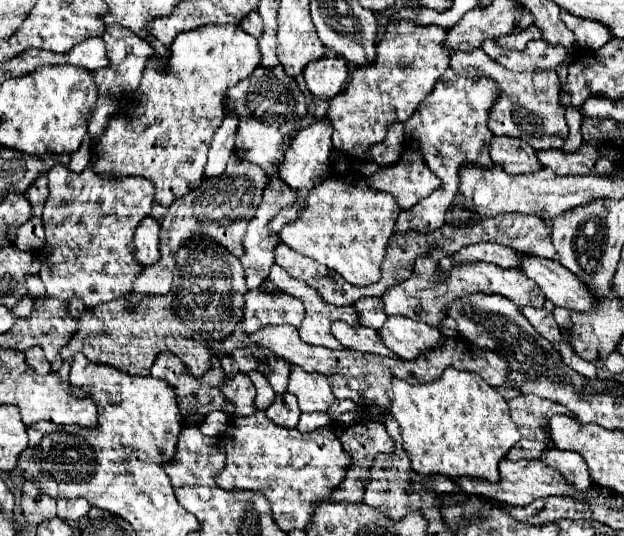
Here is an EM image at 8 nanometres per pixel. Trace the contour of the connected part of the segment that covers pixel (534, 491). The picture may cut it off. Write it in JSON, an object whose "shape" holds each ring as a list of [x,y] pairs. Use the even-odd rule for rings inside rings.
{"shape":[[[502,459],[500,461],[500,481],[498,483],[490,483],[486,479],[472,479],[472,477],[460,477],[460,479],[454,479],[454,483],[470,495],[488,497],[488,499],[494,499],[494,501],[500,501],[500,503],[506,503],[506,505],[514,505],[514,507],[516,505],[524,507],[524,505],[532,503],[532,499],[536,499],[536,497],[564,495],[564,493],[586,499],[586,491],[580,493],[580,491],[568,487],[556,469],[540,463],[538,459],[522,459],[522,461],[516,461],[516,463],[512,463],[508,459]]]}

